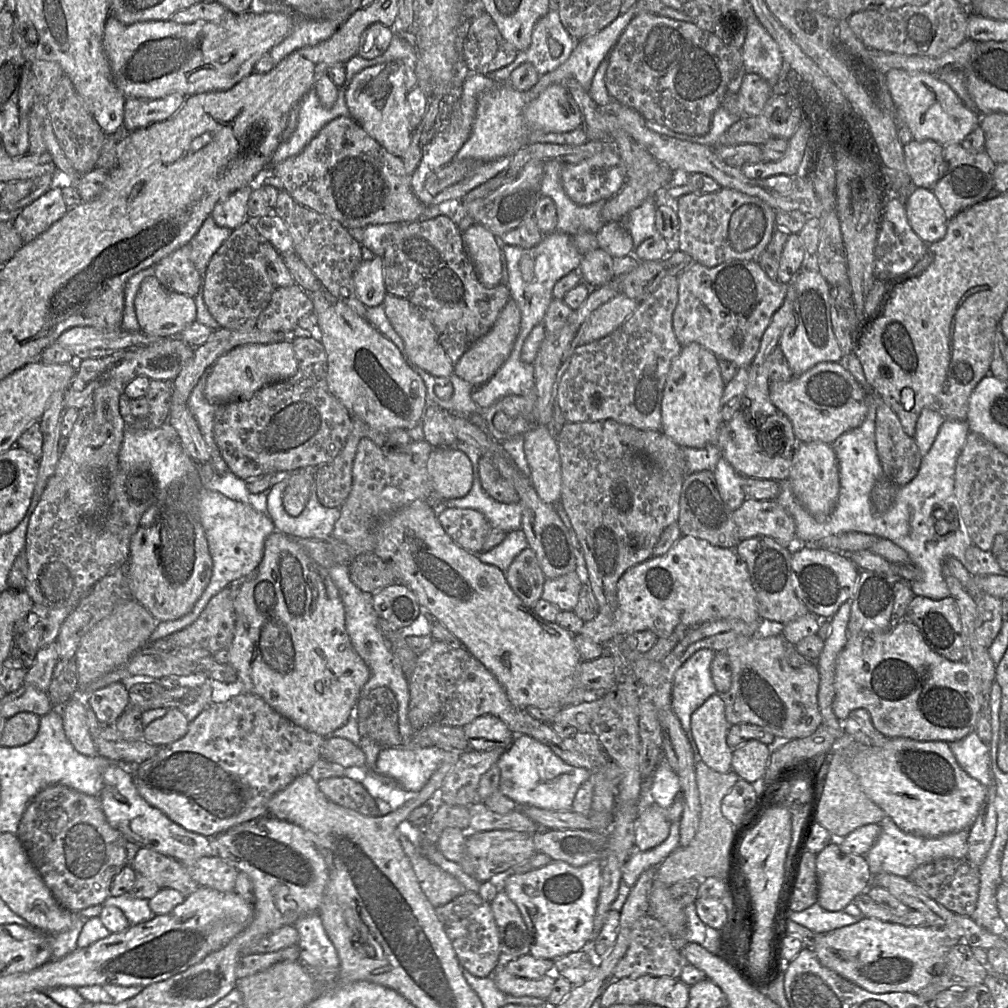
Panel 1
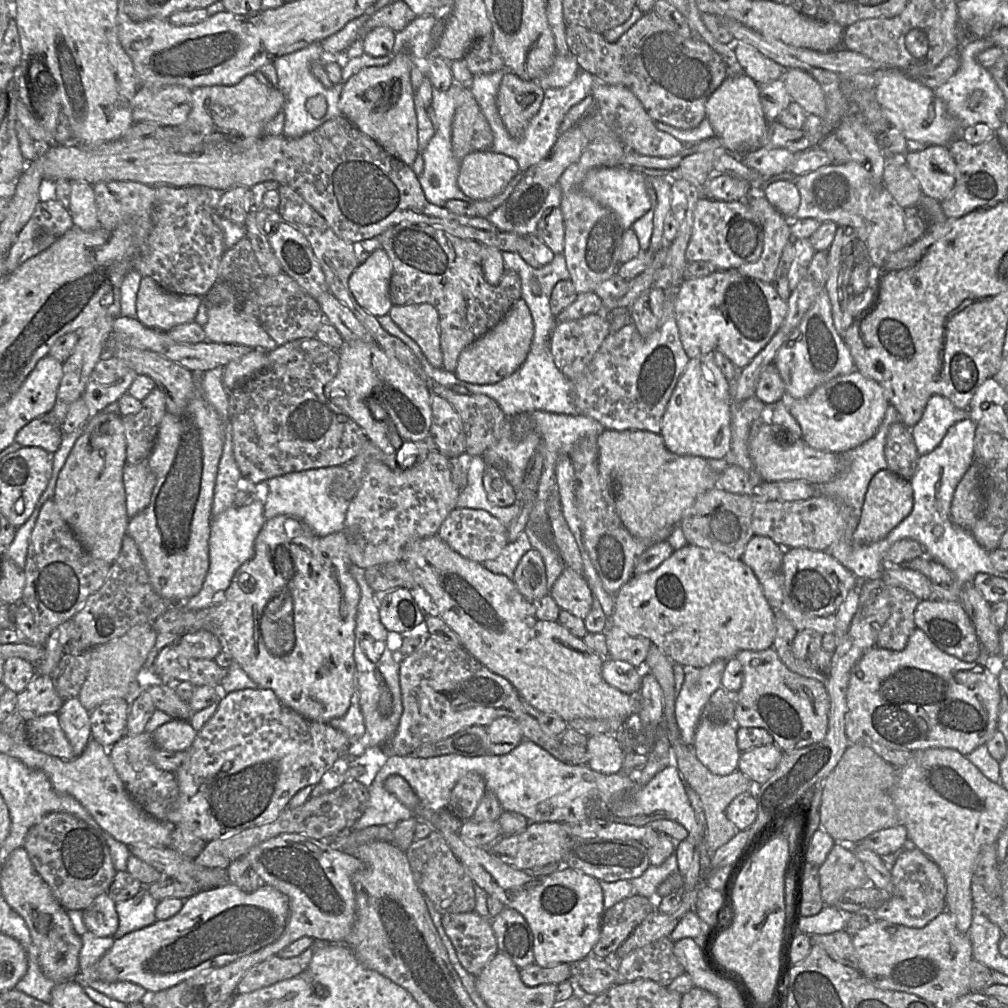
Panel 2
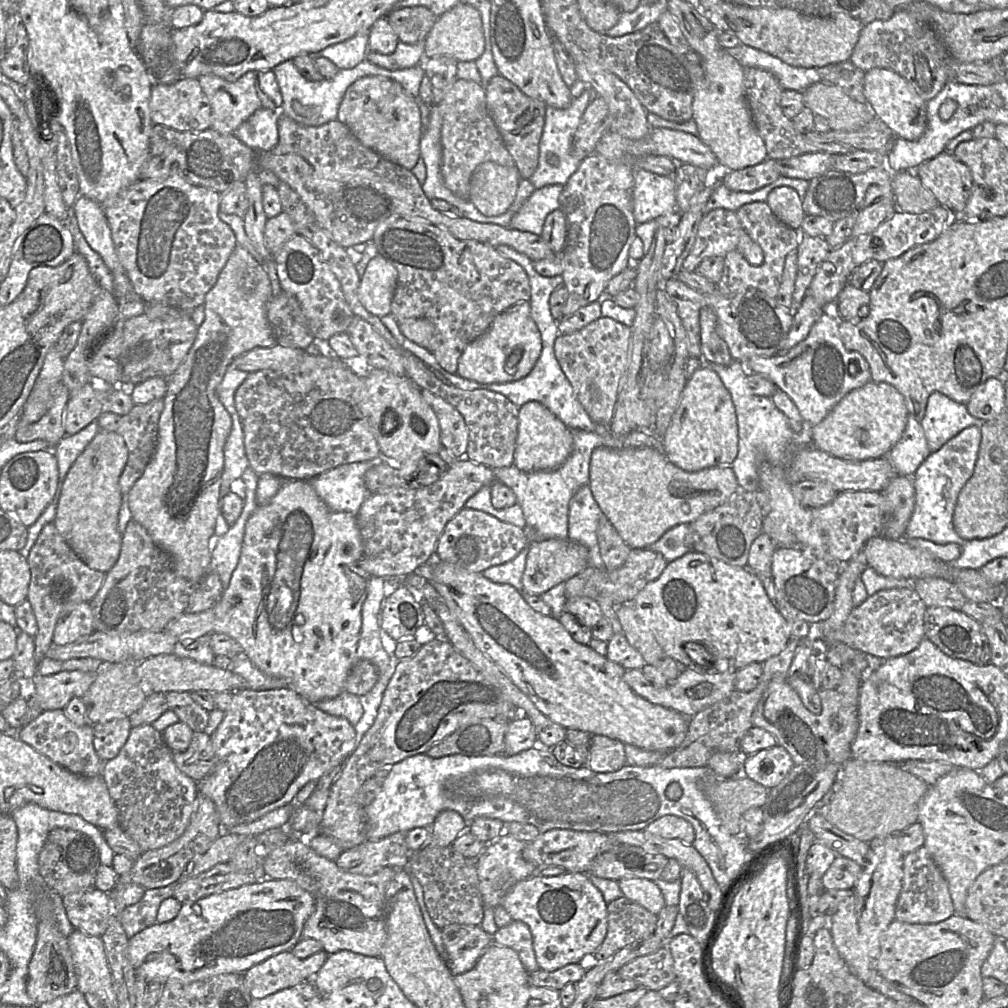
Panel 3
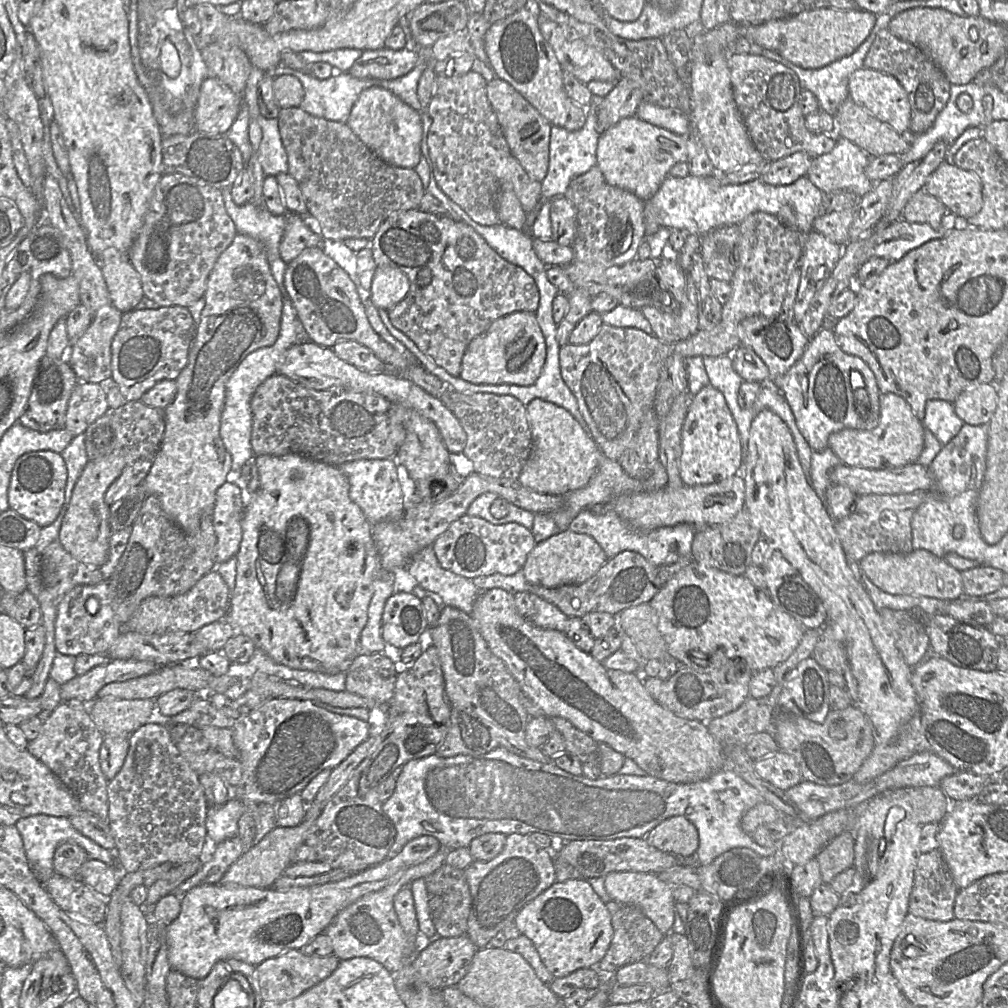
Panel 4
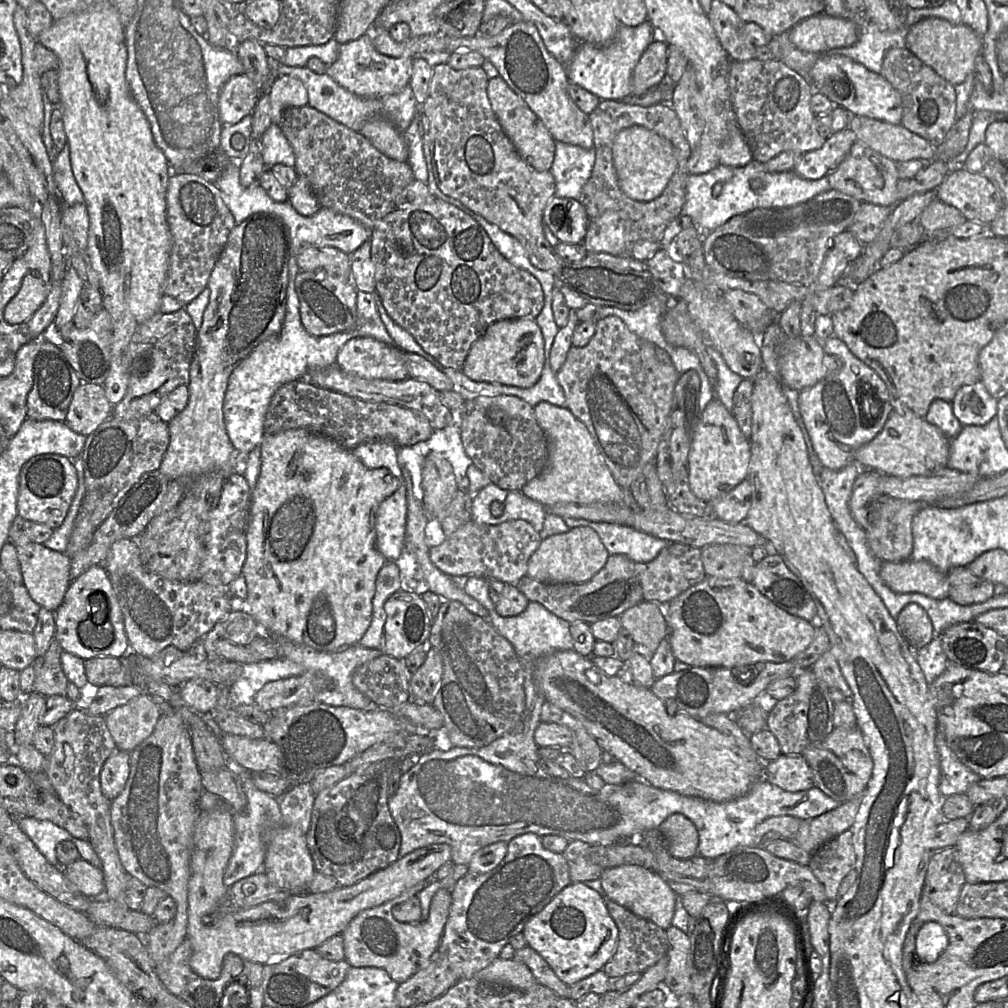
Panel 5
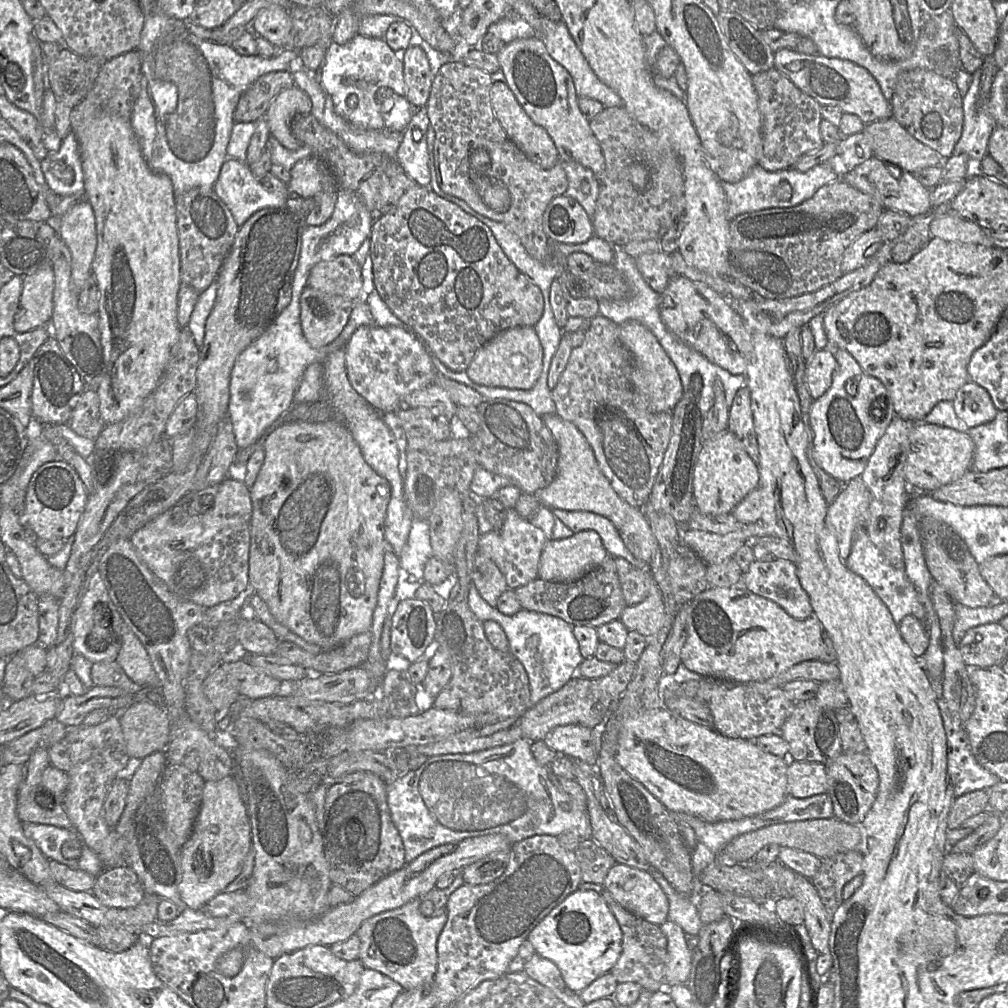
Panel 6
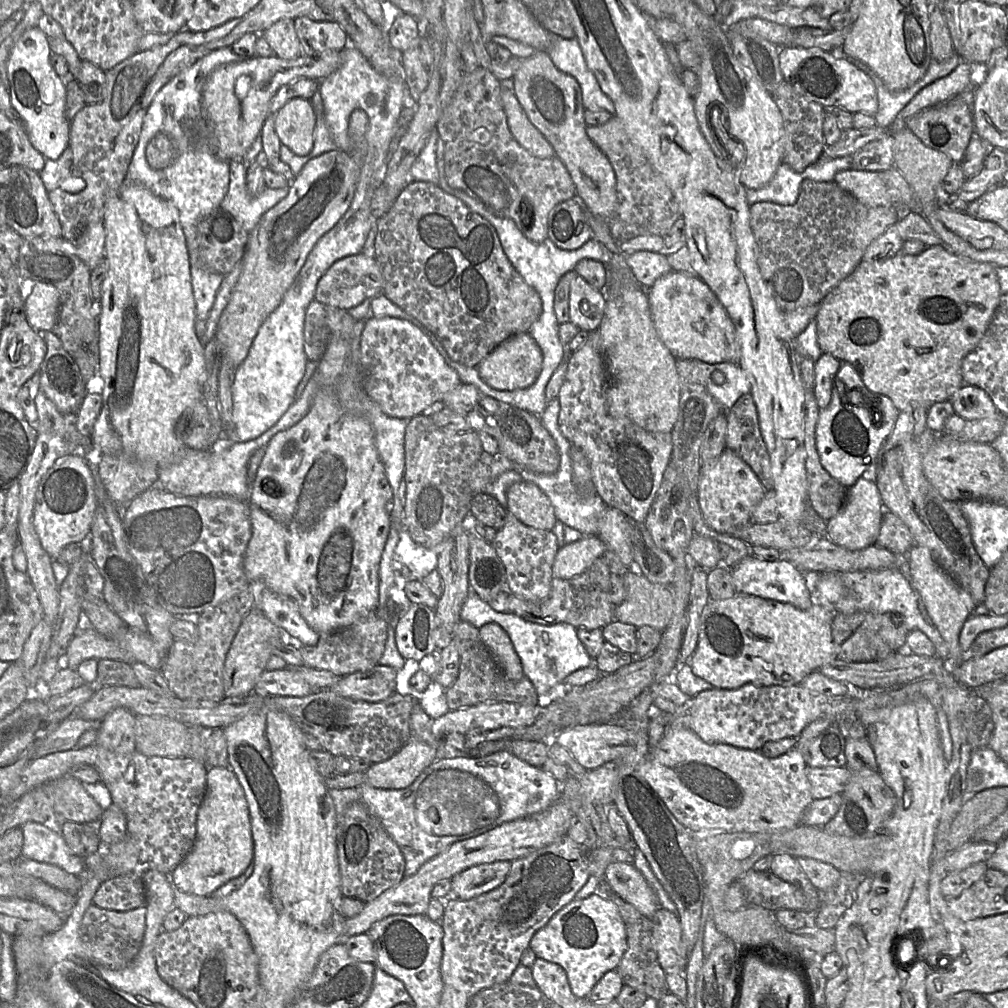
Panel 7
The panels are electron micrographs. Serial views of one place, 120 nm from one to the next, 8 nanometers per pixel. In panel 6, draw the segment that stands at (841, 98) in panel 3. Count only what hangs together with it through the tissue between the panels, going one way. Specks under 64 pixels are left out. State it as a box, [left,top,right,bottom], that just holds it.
[862,117,944,174]

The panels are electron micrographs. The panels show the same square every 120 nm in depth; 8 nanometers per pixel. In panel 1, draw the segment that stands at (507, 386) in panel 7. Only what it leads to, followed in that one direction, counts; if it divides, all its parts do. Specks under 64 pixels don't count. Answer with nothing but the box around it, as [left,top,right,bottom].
[453,299,520,385]

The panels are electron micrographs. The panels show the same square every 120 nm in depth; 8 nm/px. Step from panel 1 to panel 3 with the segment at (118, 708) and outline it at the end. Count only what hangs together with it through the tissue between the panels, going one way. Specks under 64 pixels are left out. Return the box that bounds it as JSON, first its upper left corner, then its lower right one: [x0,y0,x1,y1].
[93,718,132,762]

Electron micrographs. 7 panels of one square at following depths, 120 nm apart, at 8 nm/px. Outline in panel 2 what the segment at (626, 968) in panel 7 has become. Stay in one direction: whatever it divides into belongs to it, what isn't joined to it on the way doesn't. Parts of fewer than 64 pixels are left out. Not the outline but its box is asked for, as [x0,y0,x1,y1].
[592,894,654,959]

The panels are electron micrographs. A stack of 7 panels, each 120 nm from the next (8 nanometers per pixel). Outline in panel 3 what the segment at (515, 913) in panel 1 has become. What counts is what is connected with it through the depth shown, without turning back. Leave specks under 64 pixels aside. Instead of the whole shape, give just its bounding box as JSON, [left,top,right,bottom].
[493,919,540,973]

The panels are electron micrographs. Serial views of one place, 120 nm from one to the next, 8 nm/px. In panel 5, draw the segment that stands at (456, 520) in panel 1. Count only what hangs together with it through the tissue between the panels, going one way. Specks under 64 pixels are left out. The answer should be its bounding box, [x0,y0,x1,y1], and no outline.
[430,520,542,585]

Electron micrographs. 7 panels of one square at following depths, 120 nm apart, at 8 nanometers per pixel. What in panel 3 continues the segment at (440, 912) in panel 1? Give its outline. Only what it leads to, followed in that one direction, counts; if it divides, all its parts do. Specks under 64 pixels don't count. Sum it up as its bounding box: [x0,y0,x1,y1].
[441,924,494,976]

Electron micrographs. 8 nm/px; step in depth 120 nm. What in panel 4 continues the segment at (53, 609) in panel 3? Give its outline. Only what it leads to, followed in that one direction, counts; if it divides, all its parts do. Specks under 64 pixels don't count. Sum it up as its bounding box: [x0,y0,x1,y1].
[25,540,104,700]

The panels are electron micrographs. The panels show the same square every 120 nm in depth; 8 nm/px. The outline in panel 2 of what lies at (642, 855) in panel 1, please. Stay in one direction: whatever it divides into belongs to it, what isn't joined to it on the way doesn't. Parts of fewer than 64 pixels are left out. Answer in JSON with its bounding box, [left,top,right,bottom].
[630,851,679,910]

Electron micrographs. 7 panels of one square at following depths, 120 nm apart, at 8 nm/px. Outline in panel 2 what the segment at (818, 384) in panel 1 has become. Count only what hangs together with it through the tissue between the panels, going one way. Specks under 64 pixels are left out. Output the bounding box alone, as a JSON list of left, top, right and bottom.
[781,371,890,454]

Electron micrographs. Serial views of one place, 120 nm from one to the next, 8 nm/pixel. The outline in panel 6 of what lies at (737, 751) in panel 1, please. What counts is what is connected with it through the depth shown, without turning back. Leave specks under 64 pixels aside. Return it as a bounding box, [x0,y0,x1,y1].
[787,760,826,798]

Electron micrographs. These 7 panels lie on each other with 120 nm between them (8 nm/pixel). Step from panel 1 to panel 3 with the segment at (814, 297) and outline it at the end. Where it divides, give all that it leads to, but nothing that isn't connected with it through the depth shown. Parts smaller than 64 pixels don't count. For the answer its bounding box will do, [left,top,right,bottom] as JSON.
[744,309,871,427]

